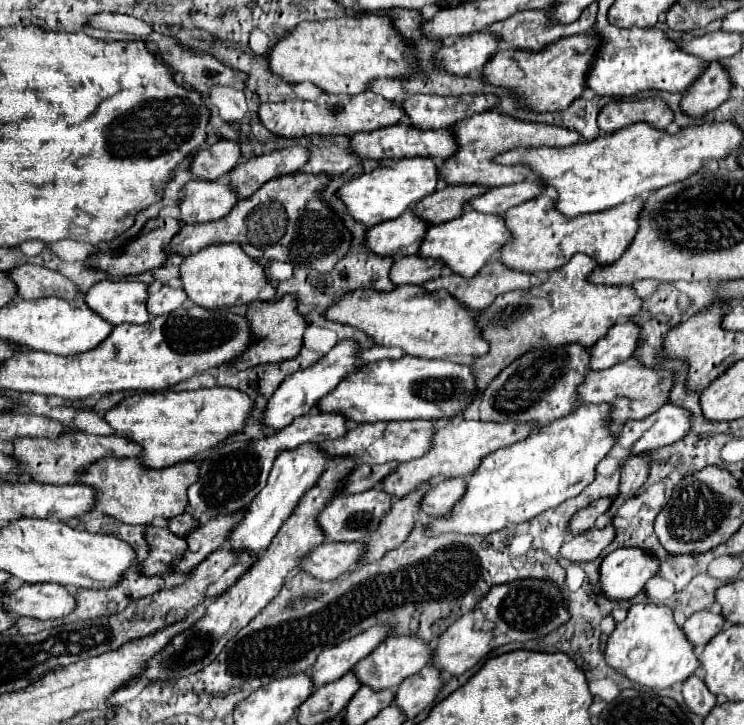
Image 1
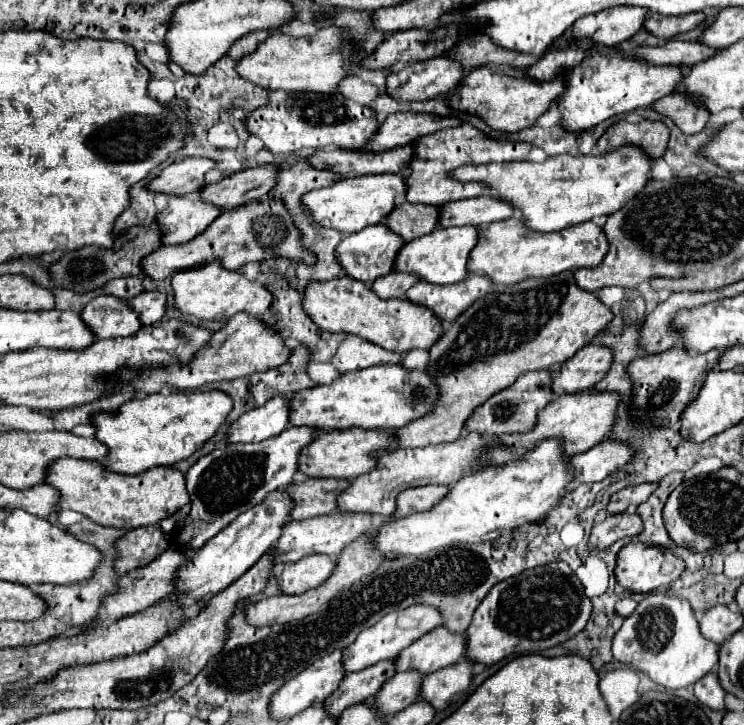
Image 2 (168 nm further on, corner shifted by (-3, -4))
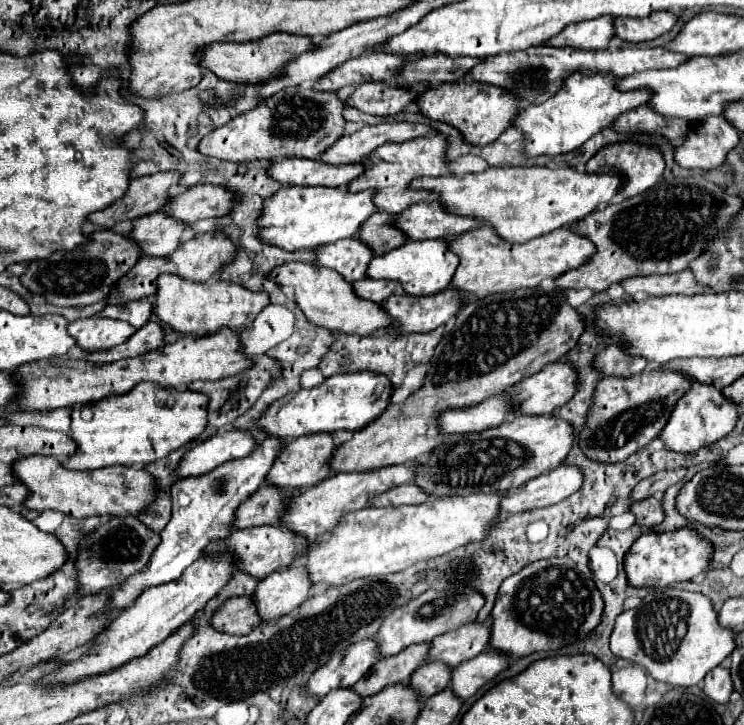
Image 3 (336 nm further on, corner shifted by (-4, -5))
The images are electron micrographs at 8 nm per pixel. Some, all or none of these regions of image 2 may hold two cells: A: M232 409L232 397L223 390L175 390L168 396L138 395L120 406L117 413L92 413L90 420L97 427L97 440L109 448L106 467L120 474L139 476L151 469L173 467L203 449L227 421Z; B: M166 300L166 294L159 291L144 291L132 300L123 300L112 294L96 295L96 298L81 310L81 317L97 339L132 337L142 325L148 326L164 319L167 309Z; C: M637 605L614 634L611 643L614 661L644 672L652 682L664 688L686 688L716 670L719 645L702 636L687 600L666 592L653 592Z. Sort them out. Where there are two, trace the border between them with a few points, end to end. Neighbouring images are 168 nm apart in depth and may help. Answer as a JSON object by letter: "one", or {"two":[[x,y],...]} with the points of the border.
{"A":"one","B":{"two":[[129,300],[128,303],[143,324]]},"C":"one"}

